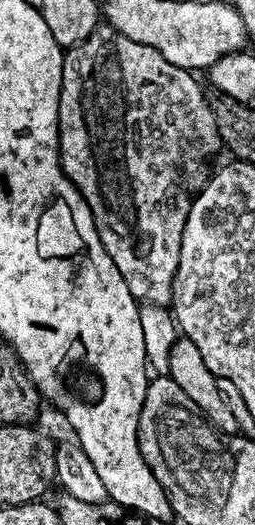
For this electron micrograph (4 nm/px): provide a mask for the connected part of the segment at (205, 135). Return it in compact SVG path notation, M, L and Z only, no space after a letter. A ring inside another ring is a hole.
M98 25L97 29L79 44L65 50L63 60L63 88L59 92L59 124L57 139L61 153L61 167L77 186L78 192L87 200L87 208L91 208L91 216L95 220L95 228L99 232L99 240L103 240L103 248L107 248L107 256L115 260L115 268L119 268L119 276L127 280L127 288L131 288L131 296L138 303L150 306L168 307L173 300L173 277L179 268L179 244L183 244L183 228L187 224L187 212L191 212L191 204L198 192L203 189L211 177L209 161L222 149L219 128L215 128L215 112L211 112L206 91L196 82L194 75L188 70L171 64L171 60L163 60L155 48L147 48L147 44L139 44L123 36L114 26Z

